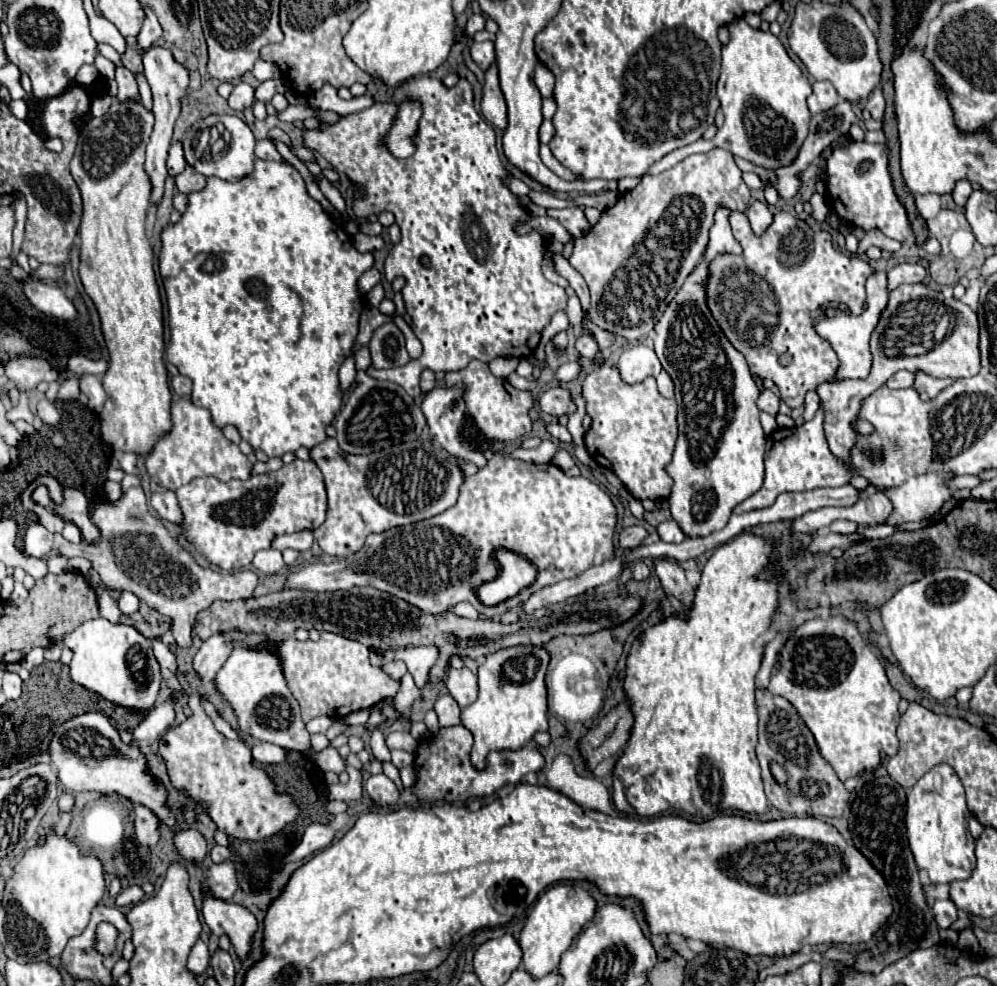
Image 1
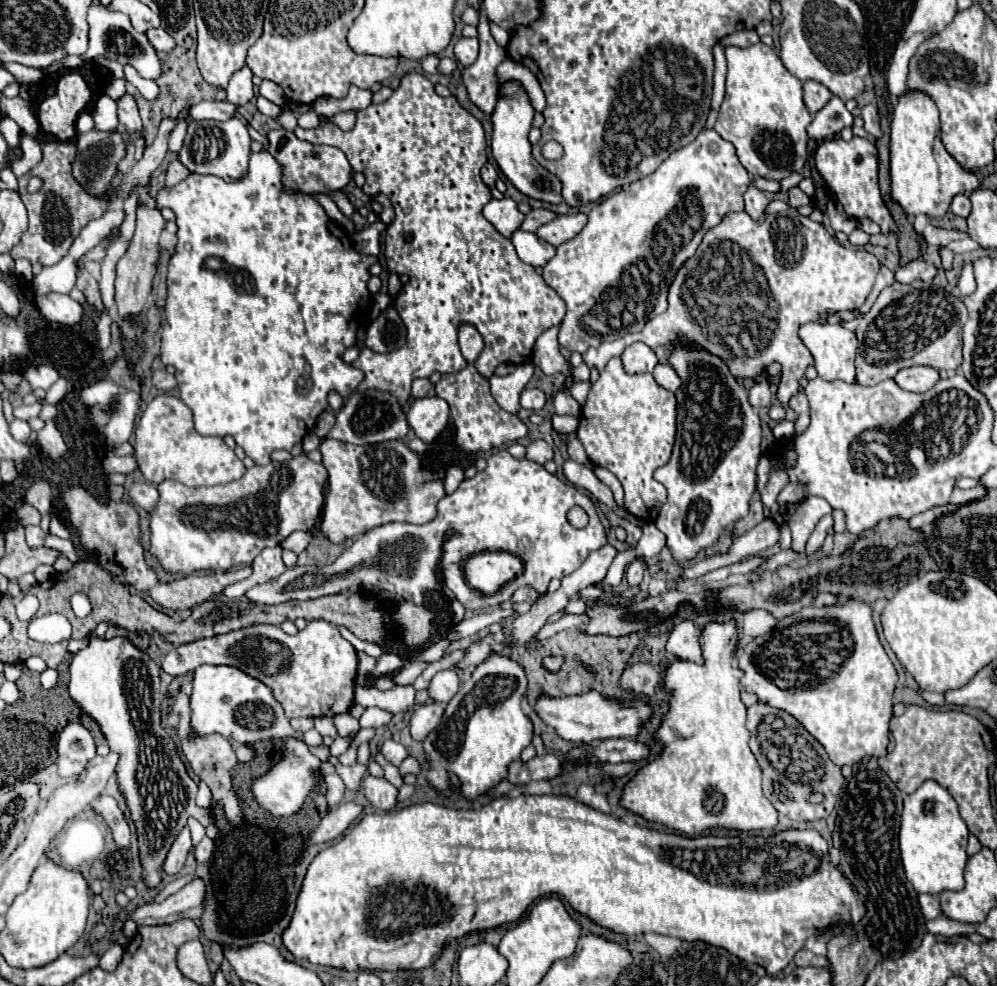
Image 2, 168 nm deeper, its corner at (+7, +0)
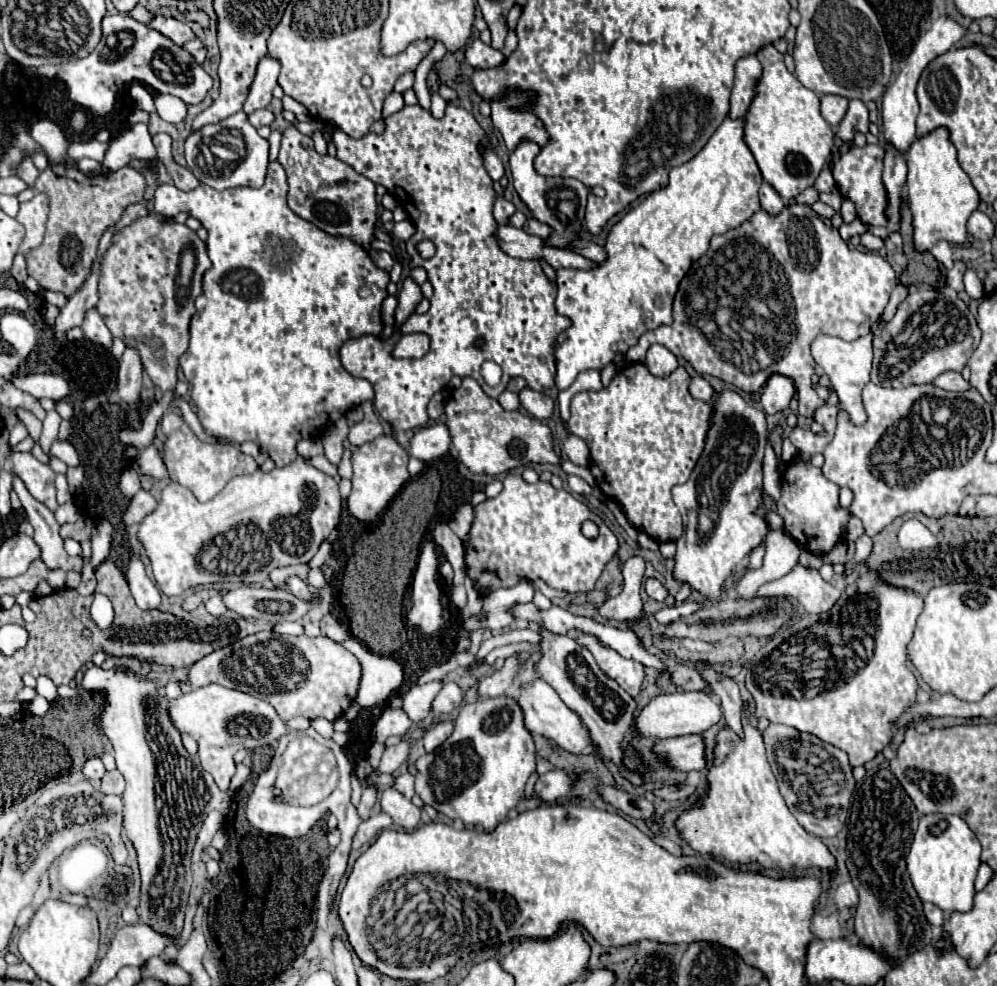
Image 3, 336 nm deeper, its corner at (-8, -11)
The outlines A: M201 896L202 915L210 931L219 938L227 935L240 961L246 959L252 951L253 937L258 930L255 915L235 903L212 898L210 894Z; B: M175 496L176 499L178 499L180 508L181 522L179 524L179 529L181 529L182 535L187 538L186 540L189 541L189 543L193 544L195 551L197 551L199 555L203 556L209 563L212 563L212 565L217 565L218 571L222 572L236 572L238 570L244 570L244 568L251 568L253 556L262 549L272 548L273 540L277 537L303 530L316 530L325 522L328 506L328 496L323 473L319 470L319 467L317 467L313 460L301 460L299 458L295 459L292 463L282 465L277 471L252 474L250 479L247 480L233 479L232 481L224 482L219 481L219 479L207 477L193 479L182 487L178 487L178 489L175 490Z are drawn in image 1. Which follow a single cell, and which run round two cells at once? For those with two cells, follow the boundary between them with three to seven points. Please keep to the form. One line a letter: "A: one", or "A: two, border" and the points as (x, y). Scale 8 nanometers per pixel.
A: one
B: one

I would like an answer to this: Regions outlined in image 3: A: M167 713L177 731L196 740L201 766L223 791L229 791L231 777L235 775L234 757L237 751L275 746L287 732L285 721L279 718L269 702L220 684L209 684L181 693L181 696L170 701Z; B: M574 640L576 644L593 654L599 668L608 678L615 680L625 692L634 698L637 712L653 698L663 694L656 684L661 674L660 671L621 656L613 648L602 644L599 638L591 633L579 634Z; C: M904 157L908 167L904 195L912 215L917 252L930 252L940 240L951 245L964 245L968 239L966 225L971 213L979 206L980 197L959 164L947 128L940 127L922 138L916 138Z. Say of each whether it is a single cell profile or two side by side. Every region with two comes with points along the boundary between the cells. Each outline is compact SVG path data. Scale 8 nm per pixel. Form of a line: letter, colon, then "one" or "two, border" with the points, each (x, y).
A: one
B: two, border (646, 667), (643, 680), (639, 685), (638, 694), (634, 699)
C: one

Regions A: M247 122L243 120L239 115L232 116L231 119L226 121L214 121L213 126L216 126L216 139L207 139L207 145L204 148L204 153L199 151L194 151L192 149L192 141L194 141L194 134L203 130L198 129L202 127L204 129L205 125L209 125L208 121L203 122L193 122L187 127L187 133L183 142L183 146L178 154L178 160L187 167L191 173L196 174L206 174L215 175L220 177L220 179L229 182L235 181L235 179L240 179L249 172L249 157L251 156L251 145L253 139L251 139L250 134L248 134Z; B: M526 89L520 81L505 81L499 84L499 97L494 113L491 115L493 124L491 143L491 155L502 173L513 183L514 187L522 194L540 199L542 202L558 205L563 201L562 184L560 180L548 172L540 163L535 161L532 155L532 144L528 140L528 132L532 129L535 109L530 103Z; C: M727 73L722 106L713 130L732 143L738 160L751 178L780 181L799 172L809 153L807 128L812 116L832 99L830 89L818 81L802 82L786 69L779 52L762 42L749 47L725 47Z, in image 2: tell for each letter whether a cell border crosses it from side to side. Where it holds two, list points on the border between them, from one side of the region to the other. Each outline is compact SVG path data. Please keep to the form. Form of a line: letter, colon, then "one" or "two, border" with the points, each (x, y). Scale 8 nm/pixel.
A: one
B: one
C: two, border (803, 82), (802, 99), (805, 108), (811, 116)

